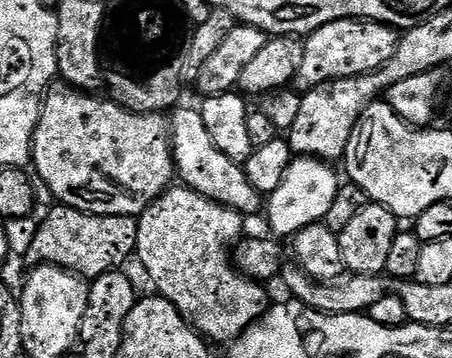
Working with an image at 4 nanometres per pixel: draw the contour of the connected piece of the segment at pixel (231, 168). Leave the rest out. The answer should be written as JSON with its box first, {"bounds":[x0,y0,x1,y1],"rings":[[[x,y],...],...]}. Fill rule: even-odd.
{"bounds":[170,105,262,217],"rings":[[[187,105],[173,110],[170,115],[170,138],[172,141],[172,157],[176,165],[176,175],[183,186],[197,191],[202,197],[213,199],[240,212],[245,217],[251,217],[256,210],[261,210],[262,196],[246,177],[243,166],[236,163],[218,145],[214,145],[214,137],[206,129],[199,110],[192,111]]]}

